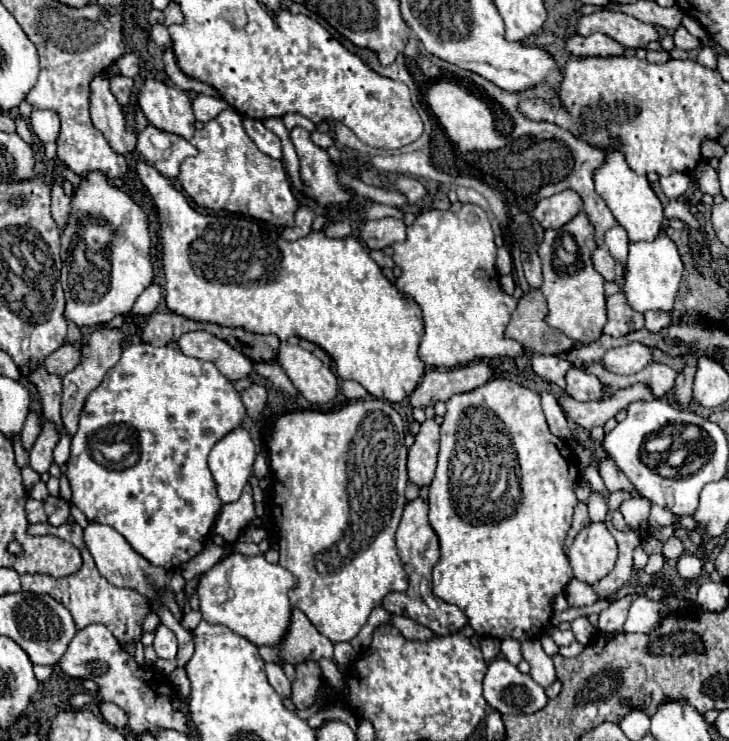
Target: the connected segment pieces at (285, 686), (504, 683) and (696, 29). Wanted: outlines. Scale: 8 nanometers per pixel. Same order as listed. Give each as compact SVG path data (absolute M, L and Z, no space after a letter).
M268 662L266 664L266 672L268 672L268 680L272 684L272 688L282 696L282 698L290 698L292 692L292 682L286 678L282 668L276 668L276 664Z
M494 658L488 664L484 698L500 714L532 714L548 702L544 688L506 658Z
M684 16L682 26L684 26L692 36L696 36L696 38L708 38L708 36L706 36L706 32L704 32L704 28L702 28L696 20L692 20L690 16Z

